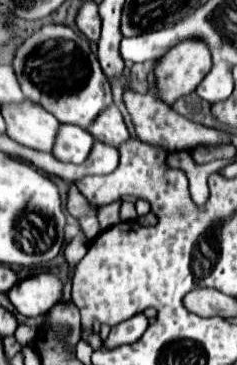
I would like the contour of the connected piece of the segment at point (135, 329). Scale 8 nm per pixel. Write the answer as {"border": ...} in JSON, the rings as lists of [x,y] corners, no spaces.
{"border":[[[135,314],[133,318],[129,318],[129,320],[125,320],[125,322],[111,328],[111,332],[105,340],[105,346],[107,348],[117,348],[121,344],[135,342],[147,330],[147,326],[149,326],[149,322],[147,322],[145,314]]]}

